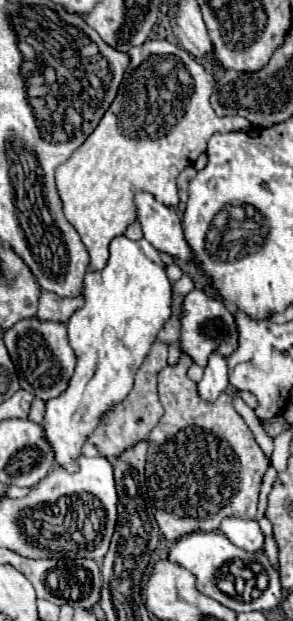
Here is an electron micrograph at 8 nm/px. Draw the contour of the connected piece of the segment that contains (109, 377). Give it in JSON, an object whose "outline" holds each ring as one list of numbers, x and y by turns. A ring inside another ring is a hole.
{"outline":[[122,235,110,243,108,265,102,271,86,273,82,291,86,303,68,319,68,341,76,353,76,369,66,391,46,401,42,423,46,441,54,449,54,467,76,473,82,445,90,433,130,393,134,375,156,333,172,315,172,283,164,269,166,265,160,261,158,251,146,239,130,241]]}

